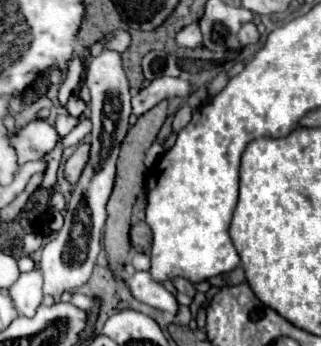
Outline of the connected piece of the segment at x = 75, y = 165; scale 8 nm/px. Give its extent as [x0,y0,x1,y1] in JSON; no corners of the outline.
[64,144,90,184]

